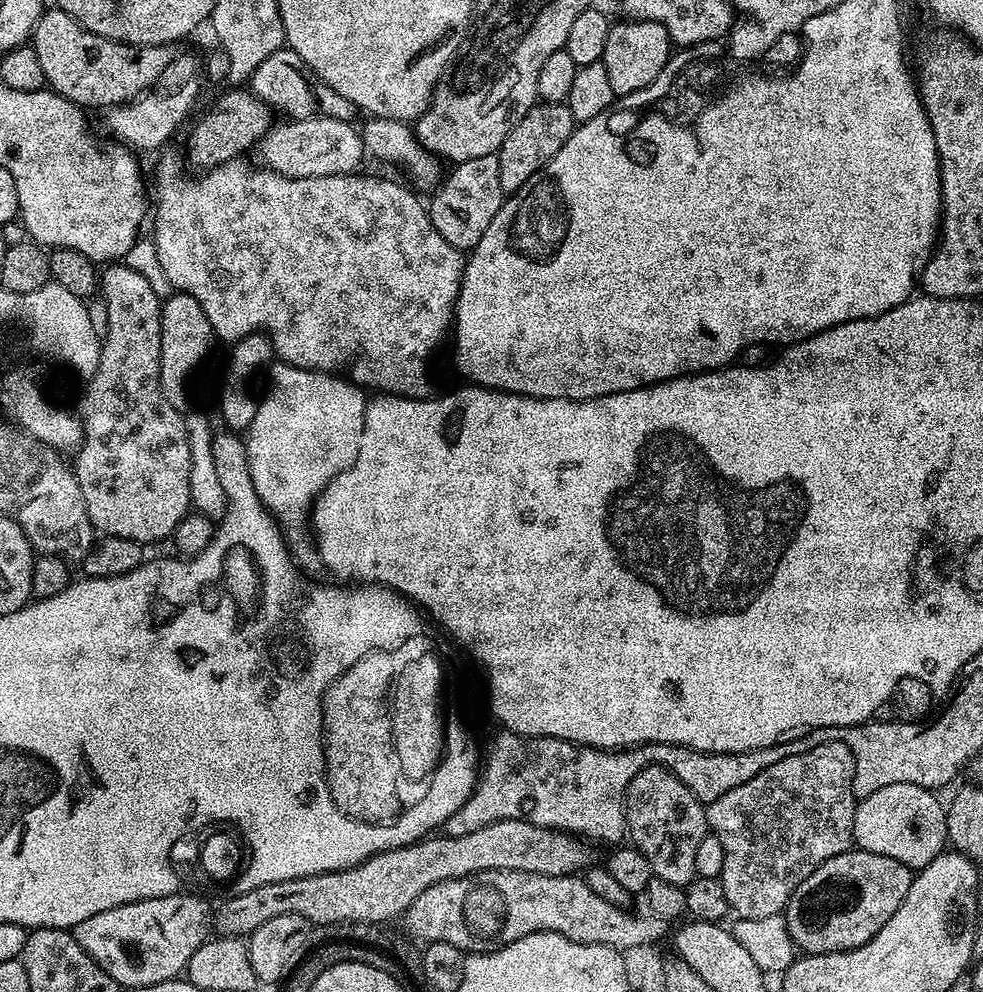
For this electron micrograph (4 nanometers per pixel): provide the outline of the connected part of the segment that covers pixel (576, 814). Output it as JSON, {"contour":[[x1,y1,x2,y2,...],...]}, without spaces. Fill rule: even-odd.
{"contour":[[818,728,809,731,807,734,797,735,795,738,785,739,779,744,772,744,768,748,759,748,758,750,750,750,749,752,697,752,696,749,688,747,687,744,641,744,635,748,609,750,607,748,591,748,585,744,575,744,574,742,563,740,562,738,550,738,549,736,519,736,517,732,510,732,507,730,501,731,501,733,501,736,493,742,492,749,488,752,488,757,486,757,485,760,483,757,482,767,478,772,476,788,470,794,470,798,462,806,462,810,450,814,450,818,445,822,443,831,447,833,447,835,461,836,462,834,474,834,474,830,482,830,482,826,490,826,499,820,525,820,534,826,553,828,555,832,566,832,571,836,579,836,581,840,587,840,596,846,601,846,600,844,612,844,608,846,616,846,623,841,620,839,625,839,626,836,623,810,624,793,628,791,628,783,631,782,643,768,650,768,655,765,657,768,670,770,686,785,686,787,688,787,690,794,694,794,694,798,698,798,701,804,707,806,713,804,718,798,722,798,722,794,734,790,734,786,742,786,742,782,750,782,750,778,754,778,754,774,762,774,762,770,766,770,766,766,774,766,774,762,782,762,782,758,790,758,790,754,808,752,814,746,818,746,821,740,831,740,834,736,833,729]]}

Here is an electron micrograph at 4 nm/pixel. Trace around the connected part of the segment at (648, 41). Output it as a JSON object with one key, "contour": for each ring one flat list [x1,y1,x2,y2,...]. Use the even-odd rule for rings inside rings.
{"contour":[[621,19,621,24,613,23,606,34,606,50,603,63,606,74,610,77,610,86,617,98,634,94,634,90,642,90,664,72,664,67,674,52,672,39,668,37,666,26,653,20]]}

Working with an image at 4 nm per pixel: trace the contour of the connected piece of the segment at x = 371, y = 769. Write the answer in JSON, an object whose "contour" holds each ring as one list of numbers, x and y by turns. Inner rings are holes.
{"contour":[[366,652,350,670,346,670,324,695,324,774,336,805,350,818,367,824,386,824,402,811,400,804,400,772,398,750,392,733,392,709,389,697,397,681,397,657,391,652]]}

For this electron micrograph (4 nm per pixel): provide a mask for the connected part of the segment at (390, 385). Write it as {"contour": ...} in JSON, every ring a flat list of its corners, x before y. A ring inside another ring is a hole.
{"contour":[[165,151,164,157,160,160,160,170,158,172,158,184,160,186,160,201,155,201,154,216,156,212,156,233,154,239,156,241,156,249,158,250,158,260,162,262,162,270,166,273,166,278,171,282,173,289,178,292,190,294,198,302,198,306,202,306,202,311,206,313,206,318,210,318,210,326,213,333,217,337,220,336,227,342,235,342,241,340,244,336,249,336,251,332,262,332,268,337,272,344,272,350,277,361,289,364,295,368,310,368,314,372,327,372,329,374,343,374,351,383,359,386,361,389,380,388,381,393,399,396,401,398,424,398,429,395,428,392,428,359,432,356,432,351,440,344,440,339,449,335,450,329,454,324,456,314,456,299,460,293,460,279,464,277,465,257,462,255,461,249,450,246,450,242,446,242,446,238,442,238,442,234,438,234,438,230,434,230,434,222,428,216,428,209,425,201,420,201,415,196,417,193,411,187,403,188,400,184,395,184,392,180,379,180,376,176,360,176,361,174,349,174,347,176,323,176,322,178,302,178,301,180,291,180,288,176,283,176,277,172,269,172,267,170,259,170,255,172,248,164,243,164,243,159,237,158,229,160,227,164,220,164,217,168,207,169,197,180,191,180,190,177,184,176,184,172,180,169,180,160,174,153]]}

